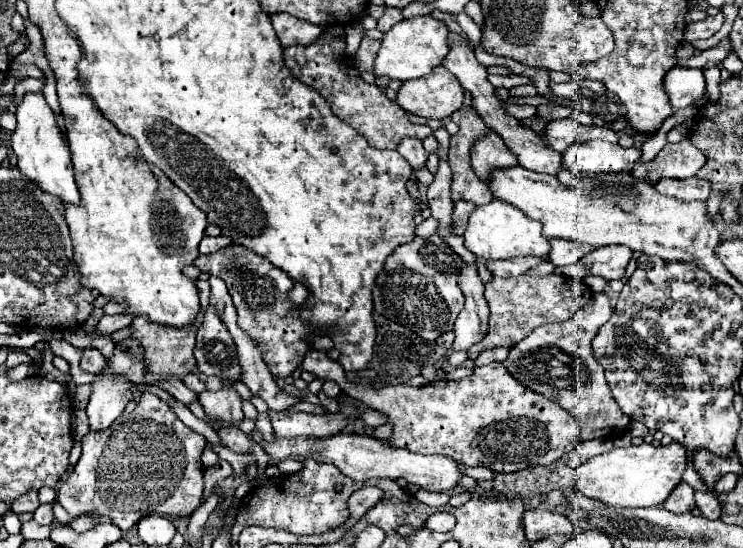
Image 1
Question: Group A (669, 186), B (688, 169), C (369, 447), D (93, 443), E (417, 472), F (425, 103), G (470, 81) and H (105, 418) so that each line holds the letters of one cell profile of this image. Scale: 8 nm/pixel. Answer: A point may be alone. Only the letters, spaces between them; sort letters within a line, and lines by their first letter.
A
B
C E
D
F
G
H

